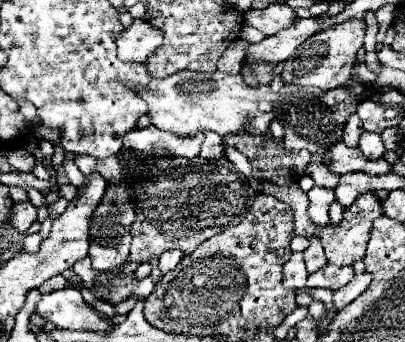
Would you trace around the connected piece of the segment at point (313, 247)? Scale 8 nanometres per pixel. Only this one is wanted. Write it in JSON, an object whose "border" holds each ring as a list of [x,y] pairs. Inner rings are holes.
{"border":[[[309,238],[309,248],[303,252],[303,258],[305,258],[305,266],[307,266],[307,274],[311,274],[311,272],[317,272],[319,268],[323,268],[325,264],[327,264],[327,260],[325,260],[325,254],[323,254],[323,248],[321,248],[321,244],[319,244],[319,240],[317,238]]]}

